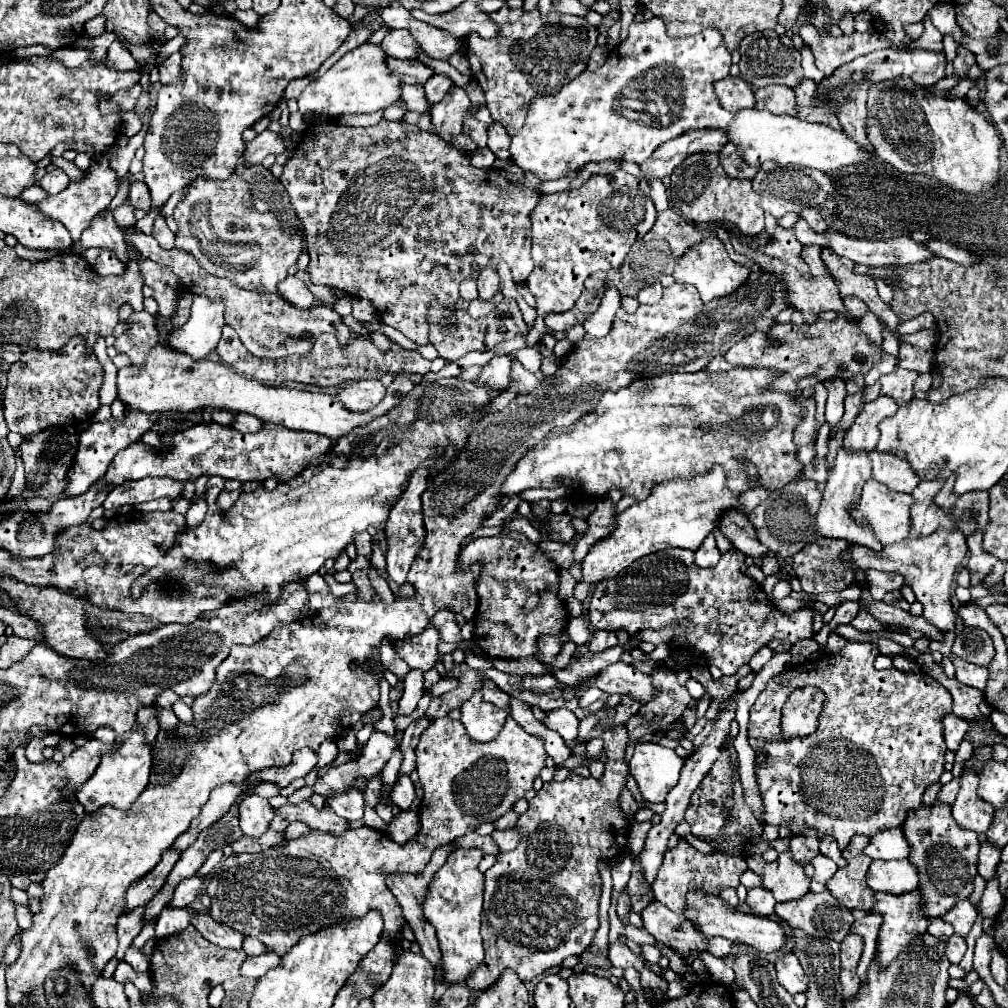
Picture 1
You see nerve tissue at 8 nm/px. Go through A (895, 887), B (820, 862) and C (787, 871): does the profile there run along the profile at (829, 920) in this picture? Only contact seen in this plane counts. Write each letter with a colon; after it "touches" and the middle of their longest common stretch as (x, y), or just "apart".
A: apart
B: touches (817, 893)
C: touches (793, 901)

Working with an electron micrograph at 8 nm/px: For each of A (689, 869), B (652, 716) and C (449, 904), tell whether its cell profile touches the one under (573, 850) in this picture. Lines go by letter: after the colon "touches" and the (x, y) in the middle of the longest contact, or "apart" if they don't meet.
A: apart
B: touches (627, 734)
C: touches (479, 930)

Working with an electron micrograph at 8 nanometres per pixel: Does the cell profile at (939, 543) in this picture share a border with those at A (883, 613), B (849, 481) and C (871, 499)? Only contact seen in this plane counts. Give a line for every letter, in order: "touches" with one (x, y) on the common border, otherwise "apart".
A: touches (932, 625)
B: touches (867, 546)
C: touches (896, 543)

